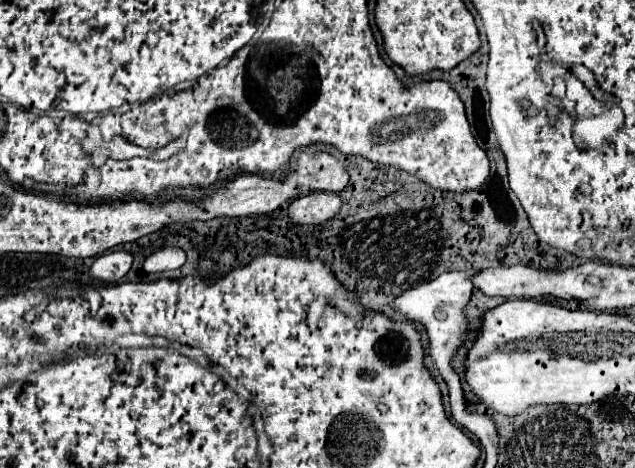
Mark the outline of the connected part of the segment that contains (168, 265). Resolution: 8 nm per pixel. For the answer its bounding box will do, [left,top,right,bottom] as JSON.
[145,248,186,273]

